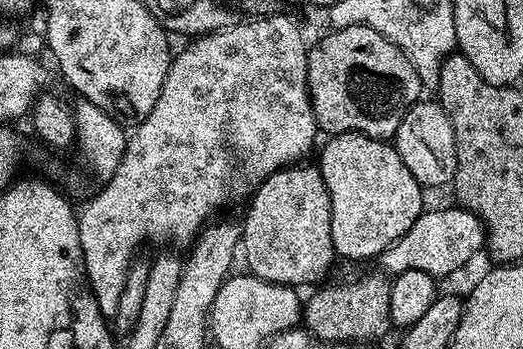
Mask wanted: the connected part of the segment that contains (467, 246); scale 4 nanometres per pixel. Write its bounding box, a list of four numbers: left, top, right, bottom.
[379,205,486,280]

